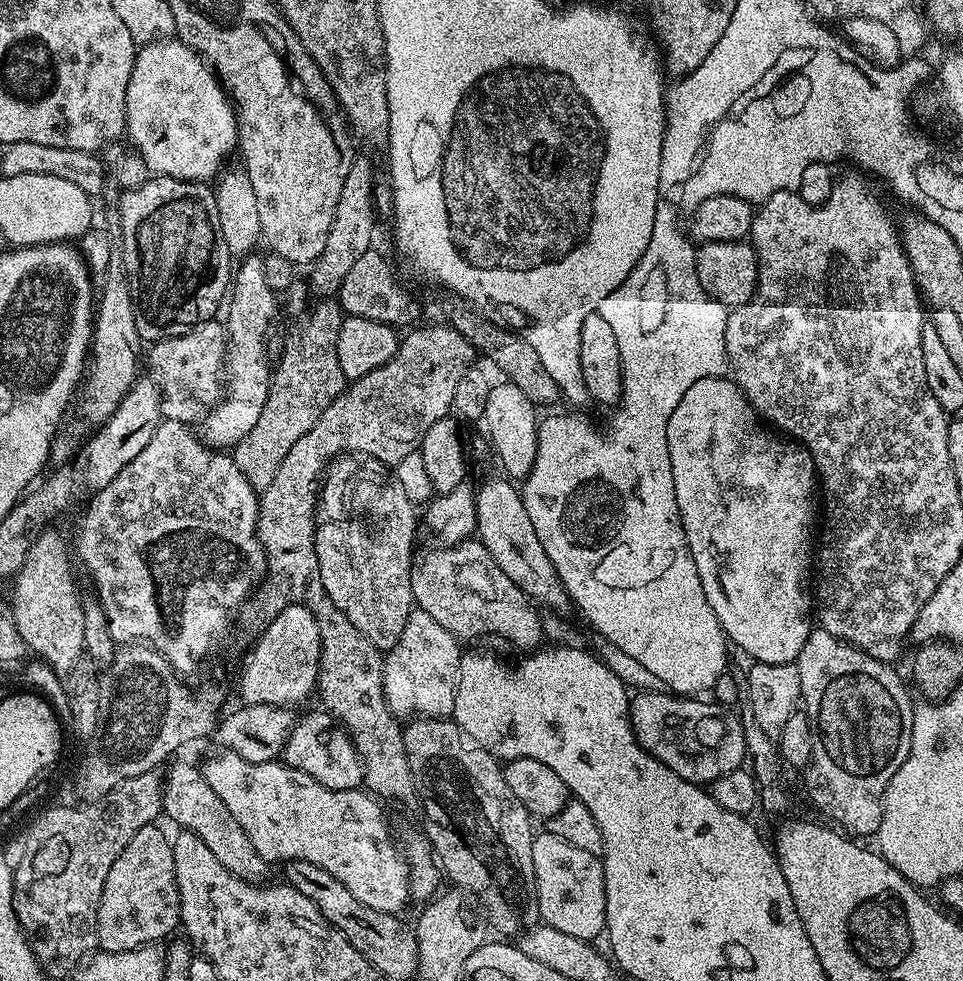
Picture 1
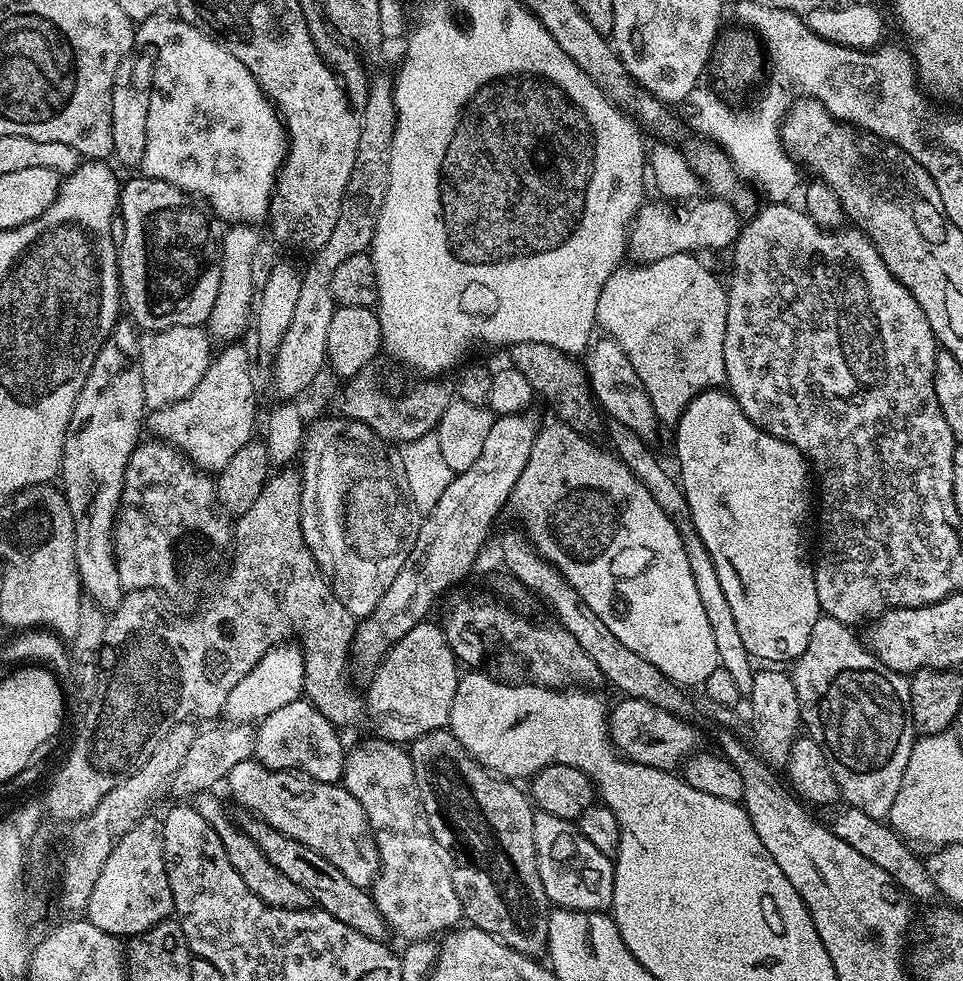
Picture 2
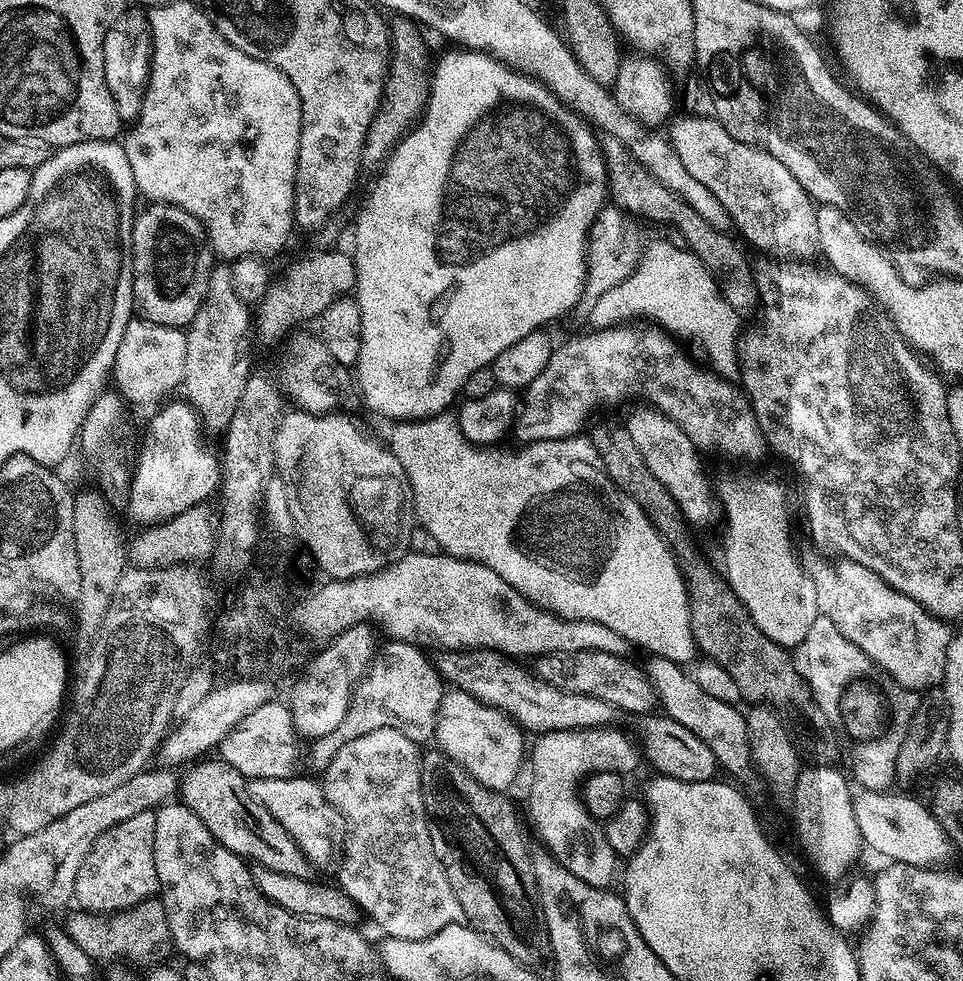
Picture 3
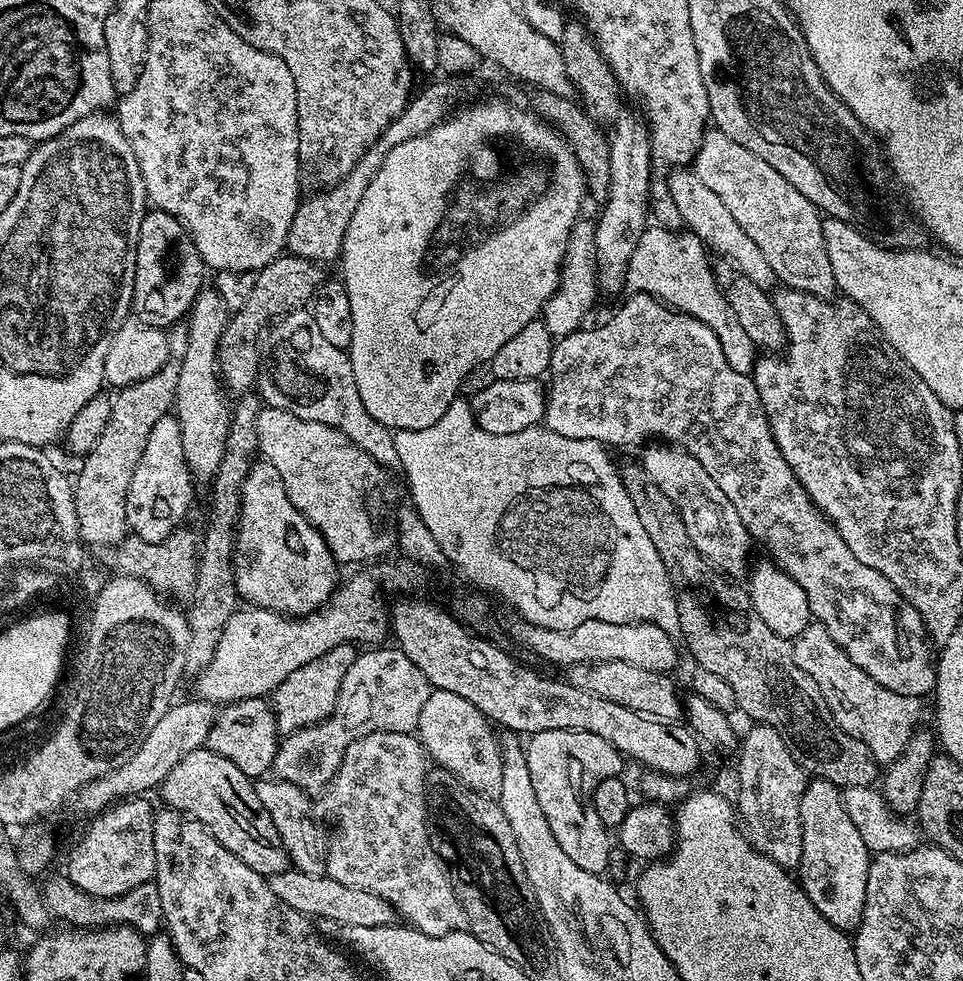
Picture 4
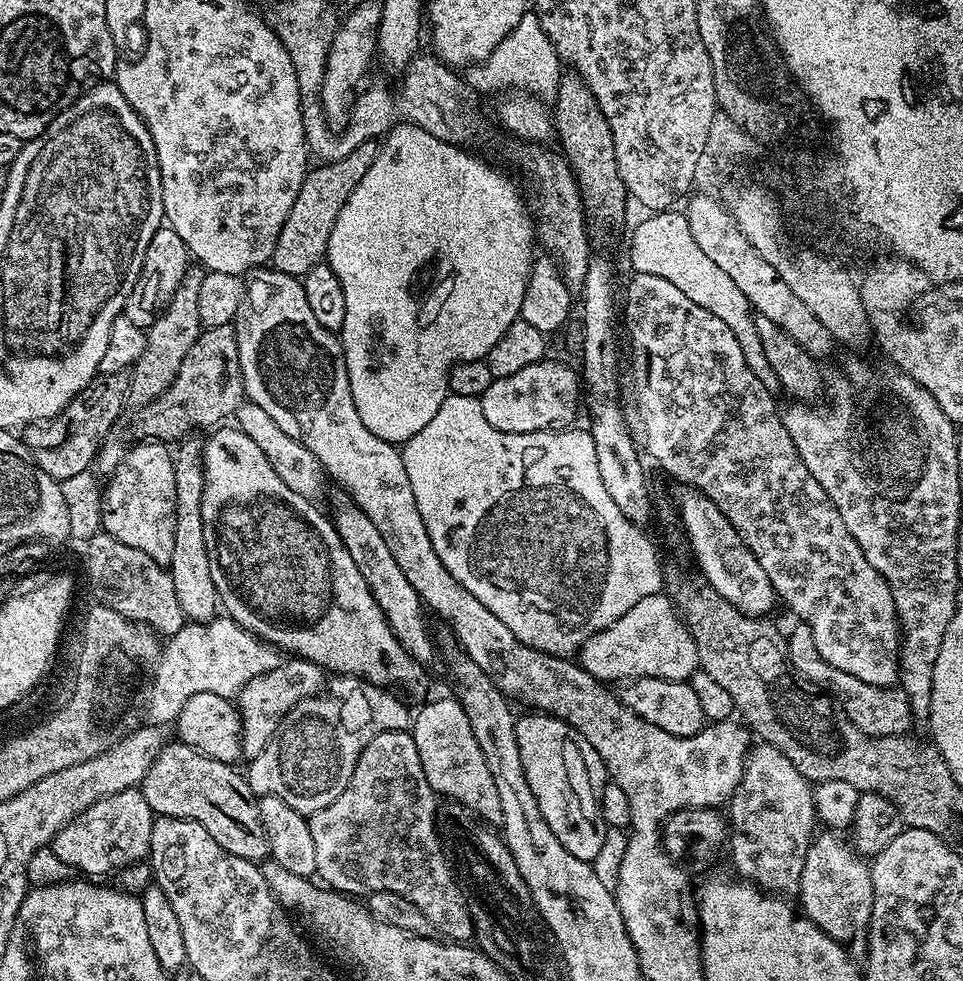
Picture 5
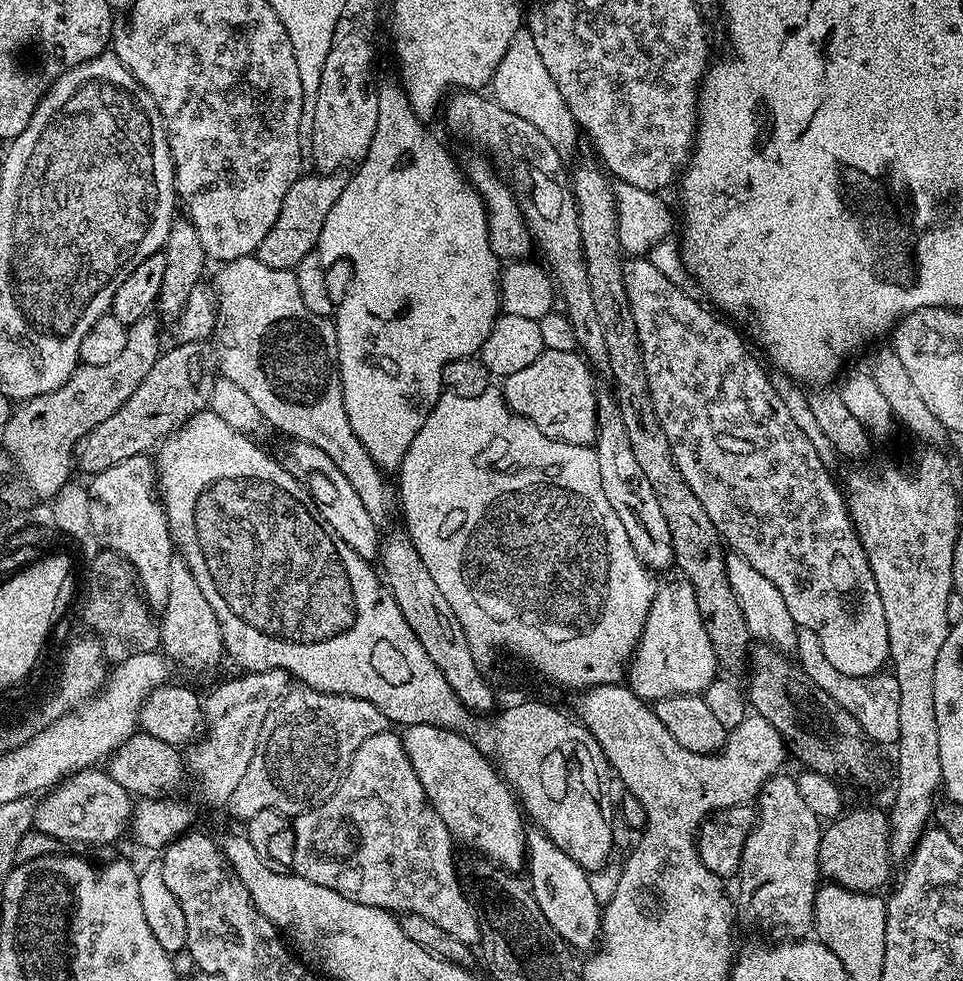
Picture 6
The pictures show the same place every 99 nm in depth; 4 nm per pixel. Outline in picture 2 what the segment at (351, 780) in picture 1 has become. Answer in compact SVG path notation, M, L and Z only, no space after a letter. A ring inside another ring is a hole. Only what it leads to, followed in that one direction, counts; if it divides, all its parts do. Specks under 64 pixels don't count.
M301 698L282 706L282 710L274 710L274 714L270 714L255 725L254 731L256 733L254 756L262 766L279 772L299 770L304 775L327 784L341 783L346 744L340 741L341 733L336 725L327 720L313 706L311 700Z

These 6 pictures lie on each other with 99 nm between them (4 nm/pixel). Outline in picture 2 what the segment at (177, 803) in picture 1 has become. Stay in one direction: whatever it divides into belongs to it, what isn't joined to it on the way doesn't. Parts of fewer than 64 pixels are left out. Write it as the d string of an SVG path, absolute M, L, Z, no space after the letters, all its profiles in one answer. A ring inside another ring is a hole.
M211 791L197 793L194 797L194 806L198 810L198 814L202 814L202 818L206 818L206 822L210 822L210 826L214 826L218 838L222 838L226 858L230 858L230 866L234 866L234 870L238 870L238 878L242 878L242 882L246 882L246 886L250 886L250 890L254 894L258 894L258 898L262 898L262 902L266 902L270 906L290 910L309 907L310 898L306 894L306 890L302 890L302 886L298 886L298 882L286 878L286 874L282 874L282 870L278 870L278 866L274 866L274 862L270 862L270 858L266 858L266 854L262 854L262 850L256 845L254 838L247 836L240 828L239 823L228 817L228 812L220 805L219 798L212 795L216 794Z

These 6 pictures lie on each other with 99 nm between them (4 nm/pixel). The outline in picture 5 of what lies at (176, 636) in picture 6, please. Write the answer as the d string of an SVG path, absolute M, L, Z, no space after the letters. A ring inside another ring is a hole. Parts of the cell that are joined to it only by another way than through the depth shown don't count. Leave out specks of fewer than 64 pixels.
M188 438L179 445L180 449L175 449L174 459L176 461L176 473L174 474L174 482L176 483L176 525L174 526L174 554L172 555L172 563L170 571L174 578L174 590L178 594L178 602L182 602L182 610L185 617L192 622L207 622L216 619L218 615L218 597L216 595L216 587L214 586L214 578L210 578L210 558L206 554L206 534L202 530L202 494L204 493L204 453L202 451L201 441Z

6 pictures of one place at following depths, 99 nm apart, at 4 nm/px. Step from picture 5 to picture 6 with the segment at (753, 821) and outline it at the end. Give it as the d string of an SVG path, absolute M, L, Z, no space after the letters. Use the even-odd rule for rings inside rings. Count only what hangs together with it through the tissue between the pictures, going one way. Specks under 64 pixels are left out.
M777 774L771 776L760 788L758 805L760 812L755 817L750 834L746 838L746 846L742 846L740 859L739 879L744 879L740 884L740 900L738 896L738 912L745 916L752 924L769 924L772 928L785 928L785 933L796 938L804 938L813 931L812 919L814 918L814 898L818 881L821 879L820 863L818 862L818 846L822 821L815 816L798 794L798 786L790 775Z

